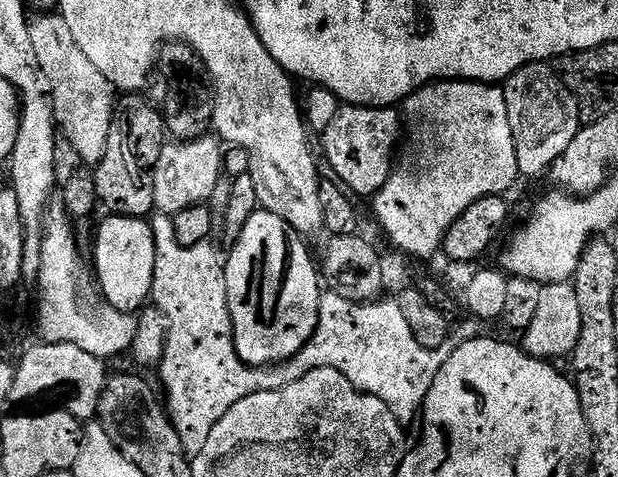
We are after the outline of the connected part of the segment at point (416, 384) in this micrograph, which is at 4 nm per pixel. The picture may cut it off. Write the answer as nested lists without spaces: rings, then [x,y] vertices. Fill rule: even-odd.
[[[152,215],[149,223],[155,239],[150,303],[159,309],[167,324],[161,365],[163,388],[167,391],[165,407],[177,438],[181,440],[183,453],[189,458],[201,454],[209,430],[213,430],[241,398],[289,386],[289,382],[297,382],[297,378],[318,368],[332,368],[345,374],[357,390],[381,398],[400,424],[410,426],[422,413],[425,398],[441,366],[445,366],[447,359],[465,342],[488,335],[488,321],[467,318],[464,324],[456,328],[454,325],[440,348],[426,348],[413,338],[413,330],[409,330],[409,322],[405,322],[405,314],[401,314],[398,299],[378,298],[370,303],[359,303],[327,290],[319,297],[319,325],[307,345],[281,364],[251,368],[241,362],[235,349],[225,290],[225,264],[221,256],[219,260],[214,243],[181,246],[170,216]]]

